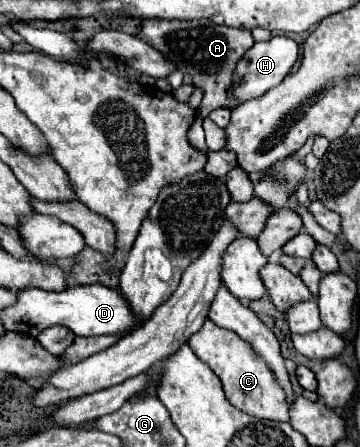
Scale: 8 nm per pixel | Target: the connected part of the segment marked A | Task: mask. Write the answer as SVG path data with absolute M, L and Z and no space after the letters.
M143 20L141 28L143 40L147 40L153 48L163 52L177 68L183 68L185 72L191 74L193 86L203 88L205 96L203 102L197 110L199 118L207 118L209 112L217 108L235 108L235 102L227 98L227 90L231 88L231 78L235 64L239 58L249 50L255 42L249 30L243 28L227 28L227 26L217 26L211 20Z

